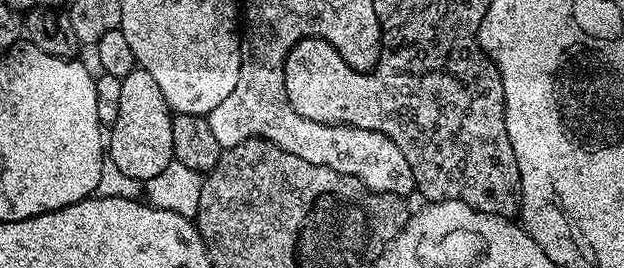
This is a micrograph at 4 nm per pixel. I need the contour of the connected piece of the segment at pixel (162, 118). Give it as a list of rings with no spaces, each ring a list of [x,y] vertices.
[[[137,68],[122,80],[117,120],[109,127],[109,155],[122,172],[145,184],[174,159],[171,127],[173,111],[165,96],[161,96],[161,87],[154,82],[153,76],[149,76],[149,72]]]

